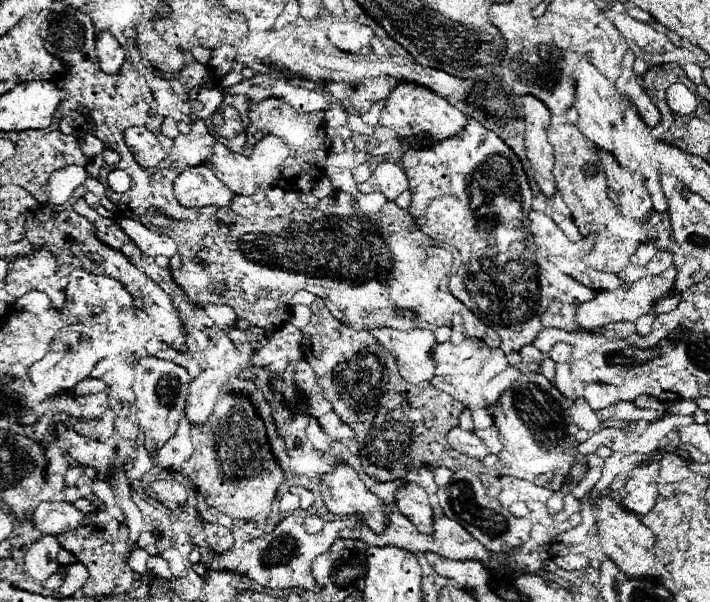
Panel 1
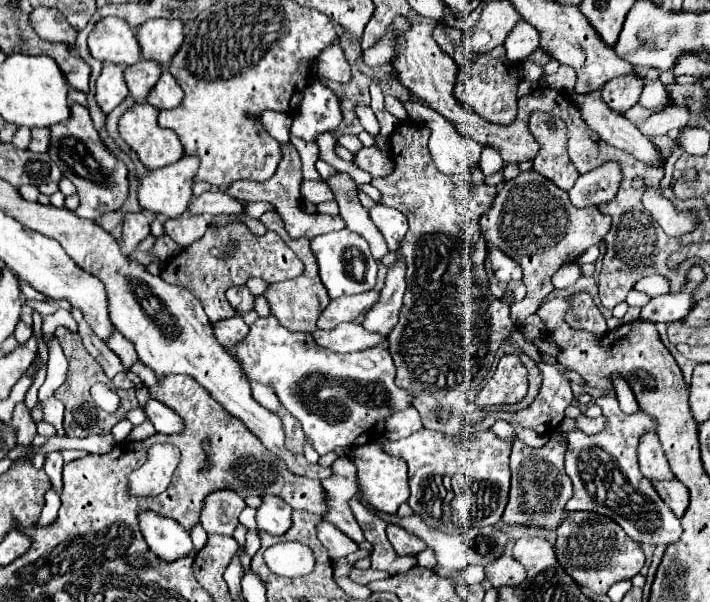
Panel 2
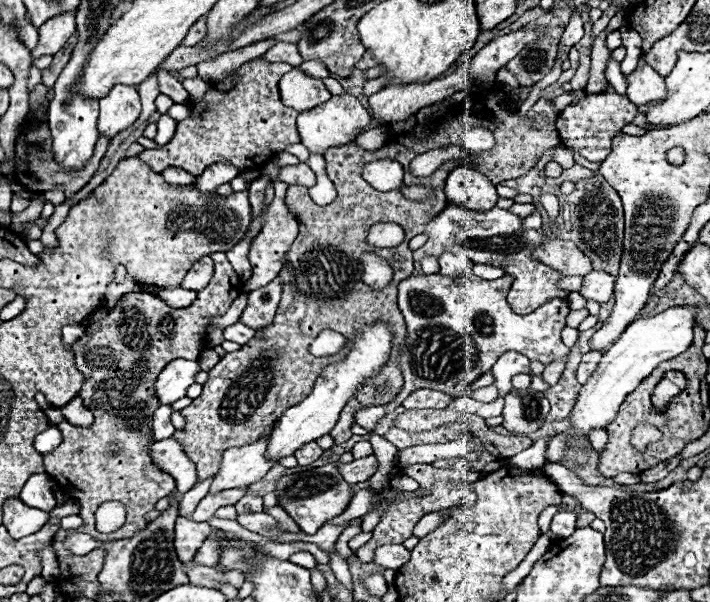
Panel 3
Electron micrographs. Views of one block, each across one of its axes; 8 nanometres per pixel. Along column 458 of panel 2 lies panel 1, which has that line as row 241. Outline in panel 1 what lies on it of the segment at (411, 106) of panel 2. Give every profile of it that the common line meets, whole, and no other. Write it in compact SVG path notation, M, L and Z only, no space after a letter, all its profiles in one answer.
M122 218L122 220L118 220L118 224L126 234L130 234L134 244L142 250L142 254L146 254L146 256L166 256L166 258L172 258L172 256L178 254L176 242L172 238L158 234L158 232L152 232L144 224L130 220L130 218Z

